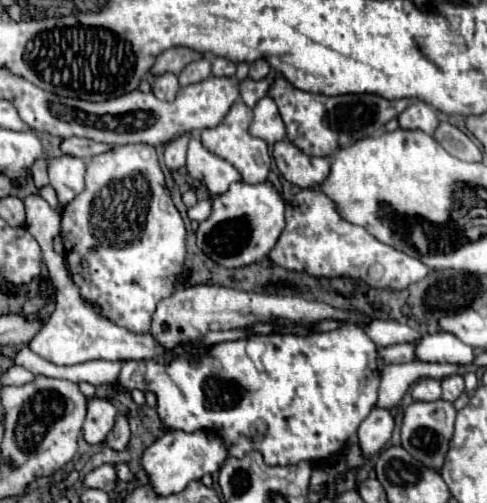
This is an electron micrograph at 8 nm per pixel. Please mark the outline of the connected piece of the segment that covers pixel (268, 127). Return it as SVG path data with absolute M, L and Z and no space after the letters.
M264 97L256 103L250 133L254 137L264 139L268 145L274 145L276 141L282 141L286 137L284 121L282 121L282 117L278 113L278 107L276 107L272 97Z

